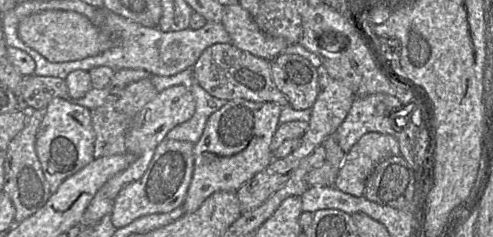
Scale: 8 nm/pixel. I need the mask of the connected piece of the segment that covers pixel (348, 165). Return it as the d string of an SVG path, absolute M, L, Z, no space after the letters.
M368 132L345 153L334 186L355 197L363 196L365 181L377 164L397 155L400 155L400 148L395 137Z

